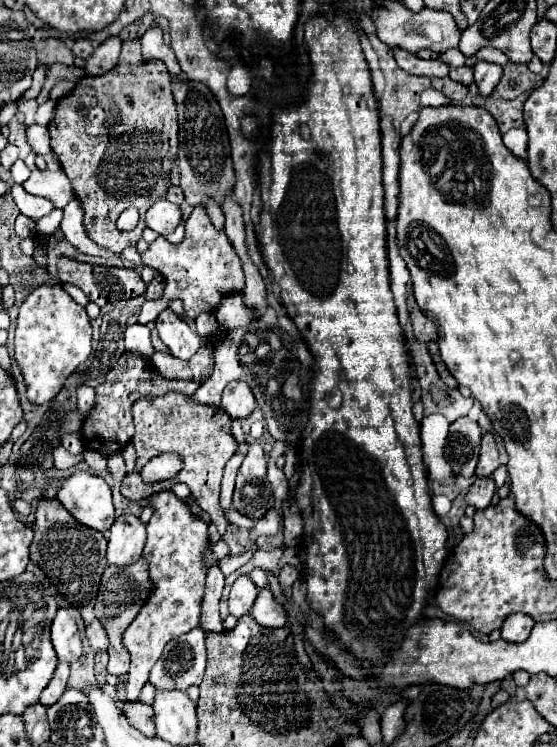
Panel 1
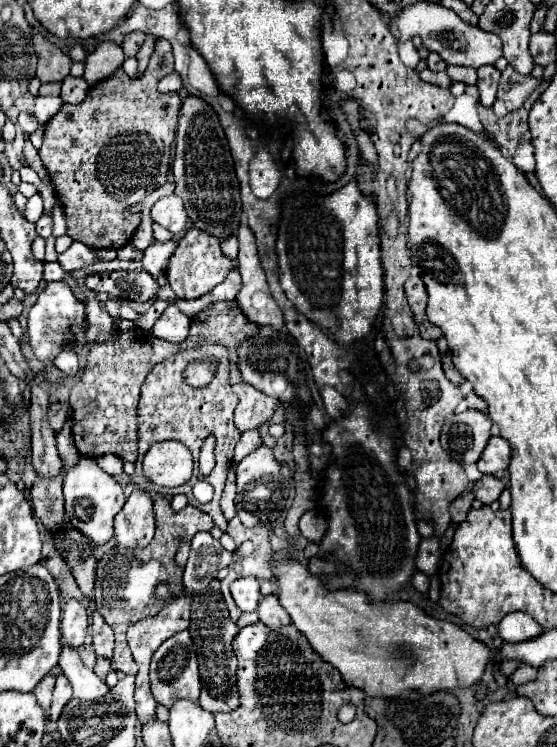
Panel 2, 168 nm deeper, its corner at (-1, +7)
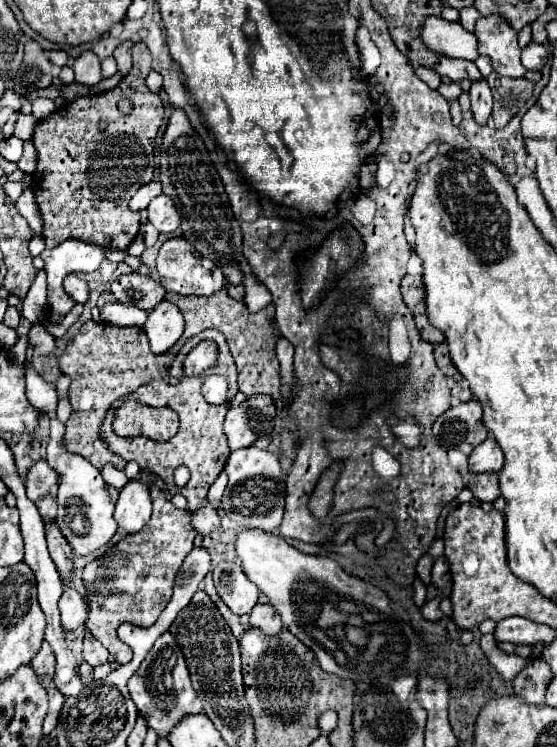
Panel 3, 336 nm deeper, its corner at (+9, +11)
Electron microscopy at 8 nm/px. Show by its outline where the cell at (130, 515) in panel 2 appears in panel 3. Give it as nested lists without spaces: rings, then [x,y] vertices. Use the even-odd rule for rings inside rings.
[[[130,480],[120,490],[120,498],[116,502],[114,520],[118,528],[126,530],[128,534],[138,532],[148,524],[150,512],[152,512],[152,504],[150,504],[148,486],[140,480]]]

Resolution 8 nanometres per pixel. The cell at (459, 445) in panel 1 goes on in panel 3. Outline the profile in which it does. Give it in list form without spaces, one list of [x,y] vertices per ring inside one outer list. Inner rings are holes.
[[[470,400],[448,408],[434,422],[432,434],[444,450],[456,448],[464,454],[470,454],[474,446],[488,438],[488,428],[482,424],[480,402]]]

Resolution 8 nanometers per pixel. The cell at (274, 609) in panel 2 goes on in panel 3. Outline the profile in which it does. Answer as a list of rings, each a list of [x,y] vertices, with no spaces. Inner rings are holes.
[[[256,604],[250,614],[250,626],[262,628],[264,634],[278,634],[282,630],[282,620],[270,604]]]

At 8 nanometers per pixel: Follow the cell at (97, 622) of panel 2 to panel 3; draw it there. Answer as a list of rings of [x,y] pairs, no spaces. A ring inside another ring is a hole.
[[[86,632],[86,636],[84,636],[84,652],[82,652],[82,656],[90,666],[100,666],[100,664],[108,662],[108,650],[90,632]]]

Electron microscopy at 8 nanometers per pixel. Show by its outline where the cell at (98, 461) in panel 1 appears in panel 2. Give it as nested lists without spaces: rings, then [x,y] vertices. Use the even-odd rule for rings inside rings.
[[[100,456],[100,458],[96,458],[96,462],[104,472],[108,472],[114,478],[124,472],[124,462],[118,456]]]

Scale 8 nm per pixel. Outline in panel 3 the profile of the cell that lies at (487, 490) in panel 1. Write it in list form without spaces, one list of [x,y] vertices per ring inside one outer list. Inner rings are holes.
[[[494,472],[472,474],[472,478],[468,482],[468,488],[470,488],[470,492],[474,494],[476,500],[480,500],[480,502],[494,502],[500,496],[498,474],[494,474]]]

